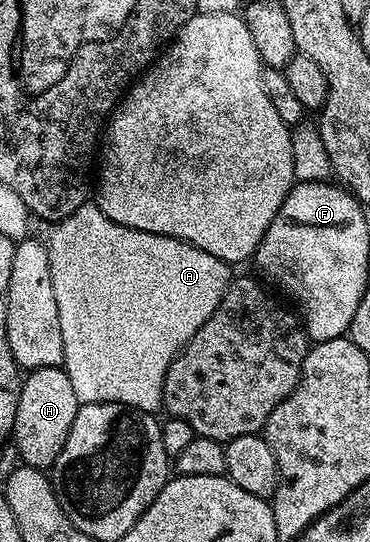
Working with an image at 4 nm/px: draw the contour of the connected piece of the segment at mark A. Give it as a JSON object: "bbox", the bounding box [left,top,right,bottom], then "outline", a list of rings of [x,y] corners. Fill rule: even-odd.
{"bbox":[47,203,233,414],"outline":[[[88,203],[73,211],[65,220],[58,222],[59,245],[47,245],[49,263],[53,275],[53,295],[57,299],[57,311],[61,315],[61,339],[65,343],[65,355],[62,368],[66,369],[69,380],[73,382],[73,391],[77,391],[77,399],[85,405],[92,405],[98,401],[112,401],[118,405],[130,405],[132,409],[139,409],[142,413],[158,414],[163,409],[163,384],[165,375],[173,363],[173,359],[197,335],[197,331],[219,309],[223,302],[223,292],[233,280],[228,262],[217,259],[187,241],[178,241],[165,235],[153,235],[145,231],[137,231],[129,227],[121,227],[121,223],[113,223],[98,205]]]}

